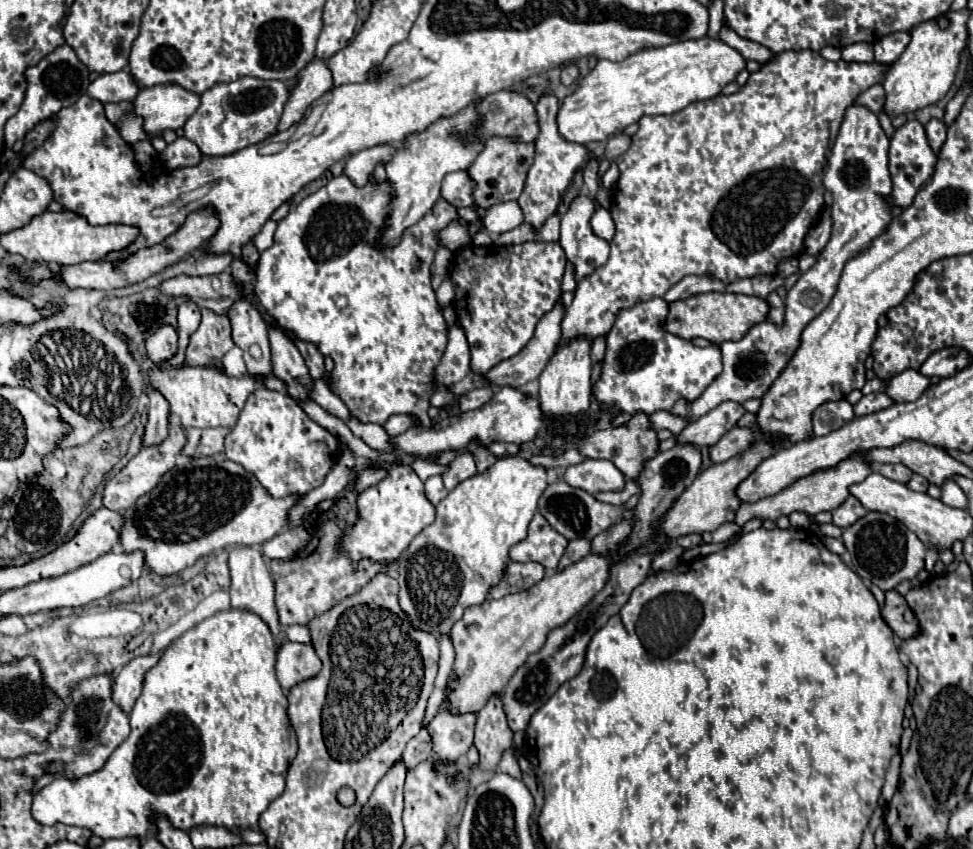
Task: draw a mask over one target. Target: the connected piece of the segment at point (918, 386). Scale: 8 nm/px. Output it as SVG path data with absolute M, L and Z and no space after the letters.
M903 370L901 374L895 374L889 380L889 388L887 388L887 396L893 398L895 402L911 402L915 398L919 398L927 388L929 388L929 378L919 374L917 370Z

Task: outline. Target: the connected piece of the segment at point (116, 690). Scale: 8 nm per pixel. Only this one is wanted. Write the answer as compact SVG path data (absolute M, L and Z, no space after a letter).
M139 656L127 662L115 676L113 676L113 686L111 686L111 700L121 706L125 714L131 712L135 700L141 694L143 688L143 678L145 672L149 672L157 664L159 656Z

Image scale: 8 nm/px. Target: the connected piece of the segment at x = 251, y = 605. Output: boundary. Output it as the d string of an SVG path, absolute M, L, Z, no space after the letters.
M233 546L229 552L229 570L231 570L231 608L247 608L259 614L277 636L281 630L279 616L275 614L275 586L267 570L267 562L259 546Z

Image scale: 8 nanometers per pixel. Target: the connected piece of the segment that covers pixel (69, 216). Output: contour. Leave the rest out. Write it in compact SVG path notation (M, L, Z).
M43 212L35 216L27 226L13 230L11 234L1 236L1 244L11 254L21 254L27 260L39 262L57 262L61 266L81 264L89 260L105 258L105 254L125 250L139 236L137 226L127 224L107 224L107 226L91 226L83 216L75 212Z

